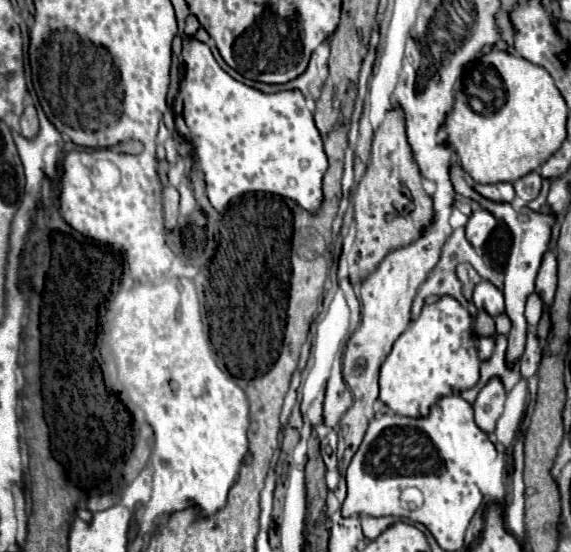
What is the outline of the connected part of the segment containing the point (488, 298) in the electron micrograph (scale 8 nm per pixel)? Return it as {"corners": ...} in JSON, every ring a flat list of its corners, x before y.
{"corners":[[481,282,475,286,473,292,473,304,479,310,485,310,491,318,499,316,505,312,505,304,503,304,503,292,499,288,495,288,491,282]]}

